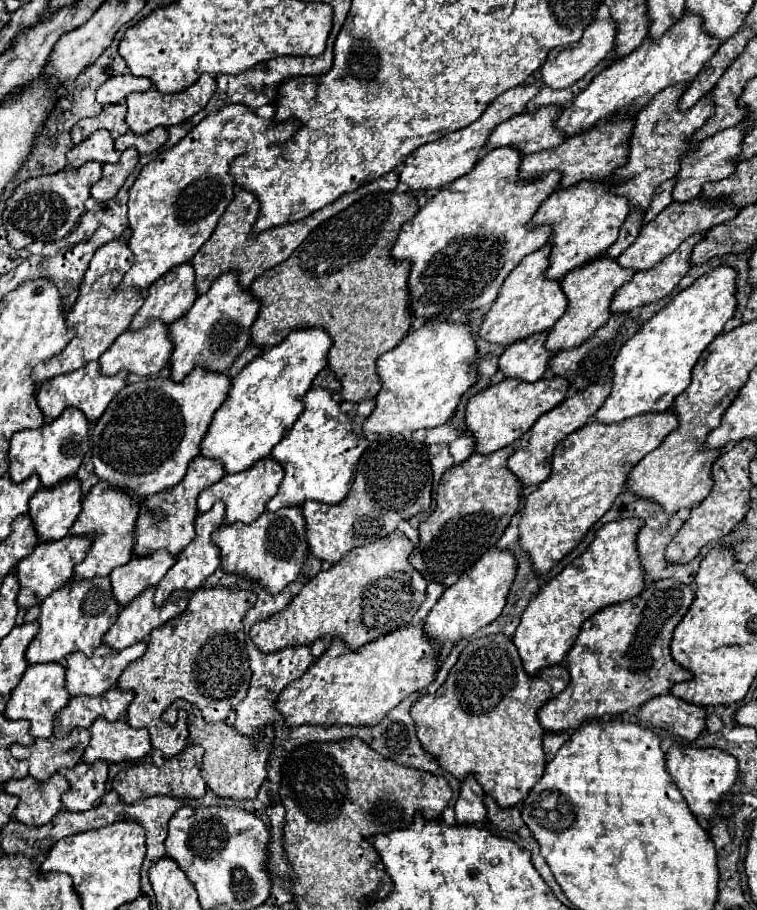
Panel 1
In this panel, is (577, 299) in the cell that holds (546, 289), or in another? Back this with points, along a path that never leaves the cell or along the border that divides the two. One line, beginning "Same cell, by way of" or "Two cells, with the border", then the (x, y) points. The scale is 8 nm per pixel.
Two cells, with the border (547, 332), (550, 328), (554, 327), (558, 318), (561, 318), (562, 314), (566, 312), (568, 305), (568, 299), (564, 292), (562, 292), (560, 281)

